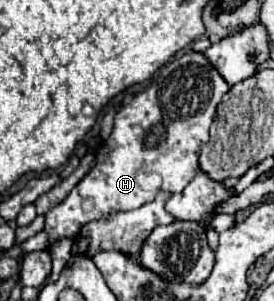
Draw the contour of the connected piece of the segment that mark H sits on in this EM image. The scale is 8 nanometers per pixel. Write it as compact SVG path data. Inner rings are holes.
M189 53L171 59L145 91L137 93L127 107L119 109L119 113L115 115L113 133L99 149L95 167L75 185L75 189L69 193L69 197L63 203L55 205L45 215L43 231L47 233L49 245L63 237L75 239L81 227L93 219L101 219L107 217L109 213L117 213L125 209L137 209L145 201L153 201L153 197L159 191L169 191L169 193L183 191L199 171L199 149L203 143L209 141L209 127L213 123L215 109L227 91L229 85L217 73L217 69L209 65L203 53Z

